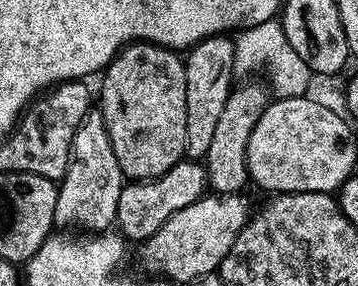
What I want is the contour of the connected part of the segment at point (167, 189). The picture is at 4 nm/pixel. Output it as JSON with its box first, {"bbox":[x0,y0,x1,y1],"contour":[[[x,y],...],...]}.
{"bbox":[116,160,207,244],"contour":[[[183,160],[178,162],[168,172],[159,178],[145,180],[130,180],[125,183],[120,192],[120,204],[116,204],[116,230],[123,234],[133,244],[147,242],[180,208],[188,208],[196,200],[200,200],[207,193],[206,168],[201,161]]]}

